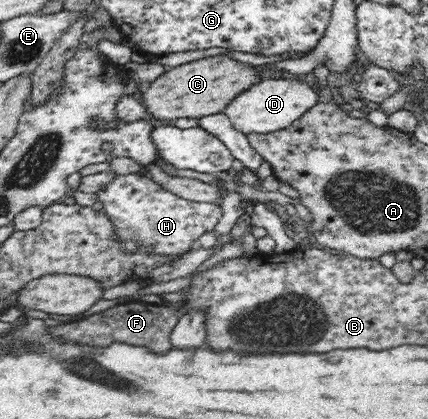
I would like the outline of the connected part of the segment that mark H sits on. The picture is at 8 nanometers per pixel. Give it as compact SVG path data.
M139 174L115 176L103 189L96 193L96 201L103 205L102 212L108 217L112 225L112 237L114 237L114 241L121 244L119 248L123 254L147 254L147 256L159 256L161 258L175 258L186 254L197 245L201 235L215 231L215 225L221 218L222 211L217 203L197 203L196 201L181 199Z

